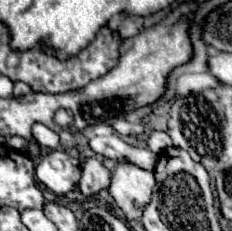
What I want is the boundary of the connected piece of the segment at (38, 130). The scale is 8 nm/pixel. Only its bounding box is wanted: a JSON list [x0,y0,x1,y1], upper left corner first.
[32,124,60,148]

